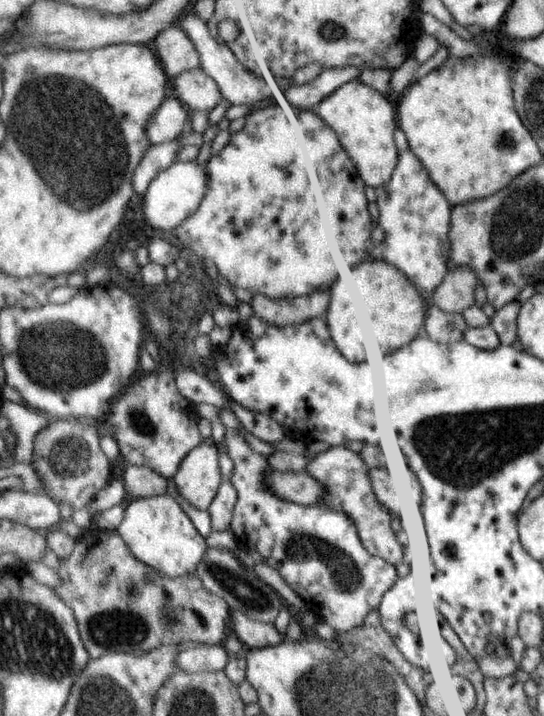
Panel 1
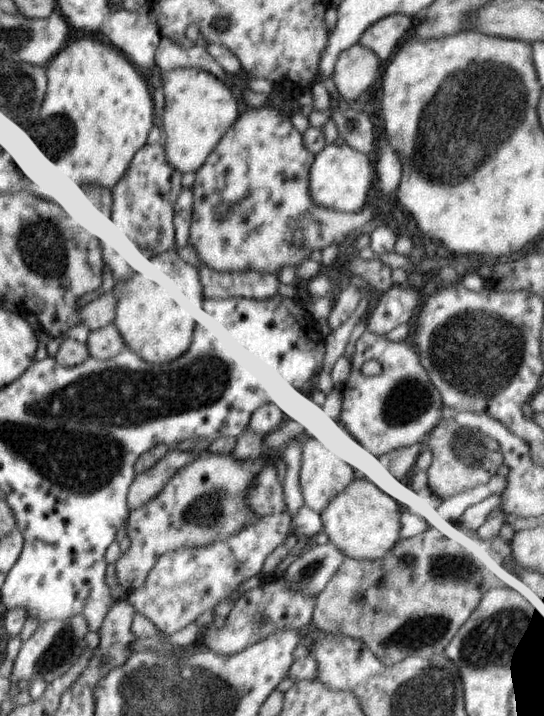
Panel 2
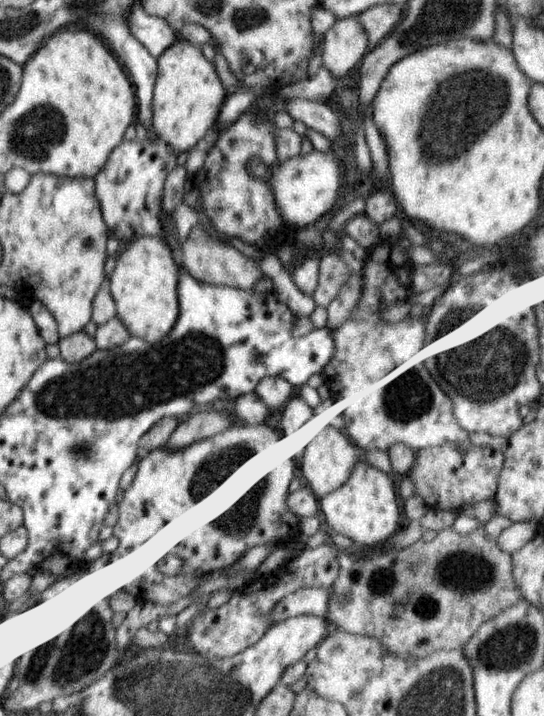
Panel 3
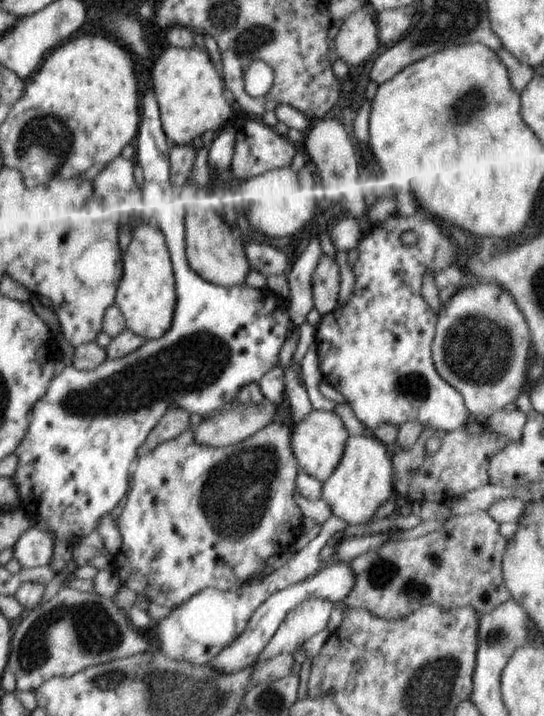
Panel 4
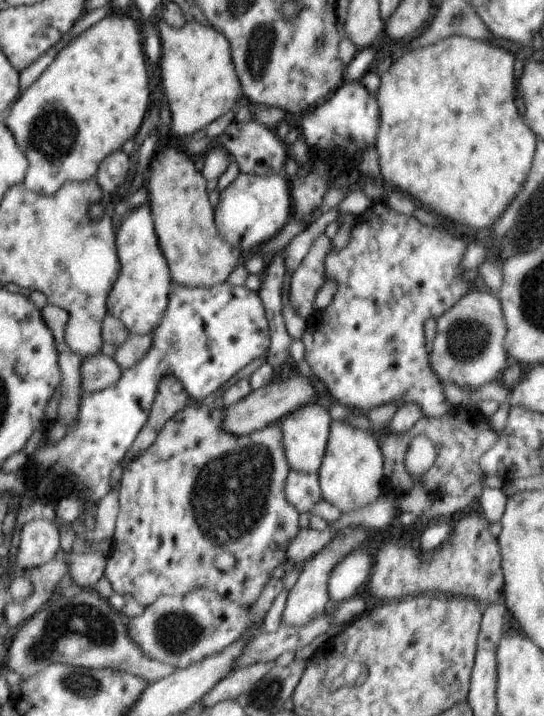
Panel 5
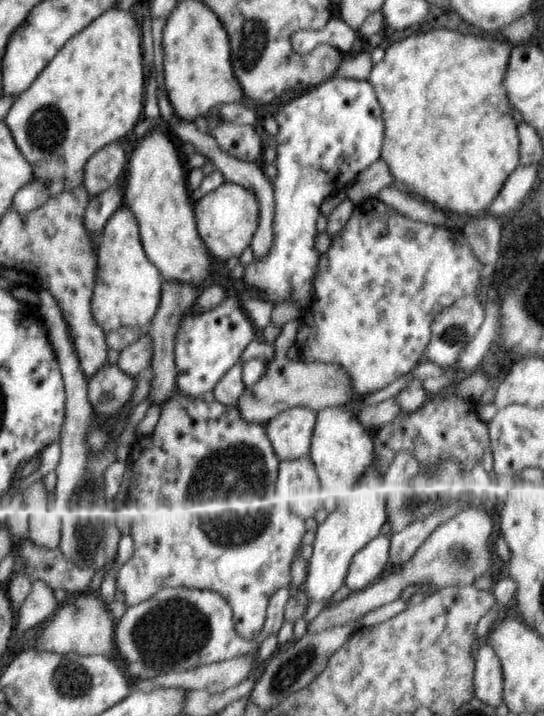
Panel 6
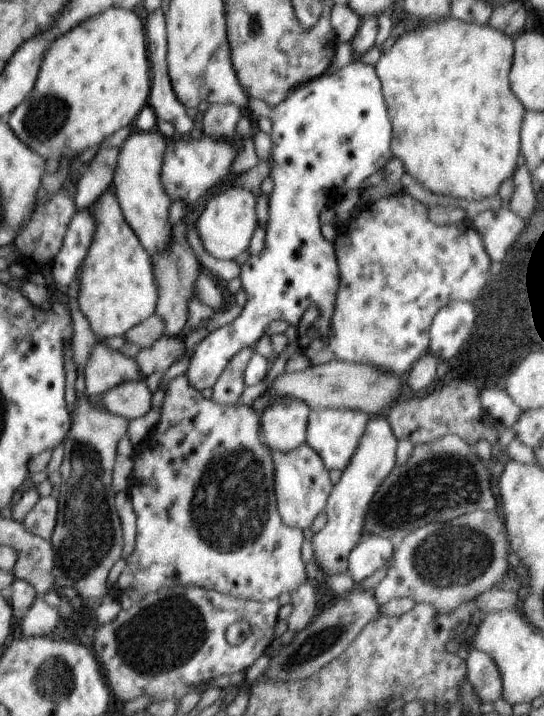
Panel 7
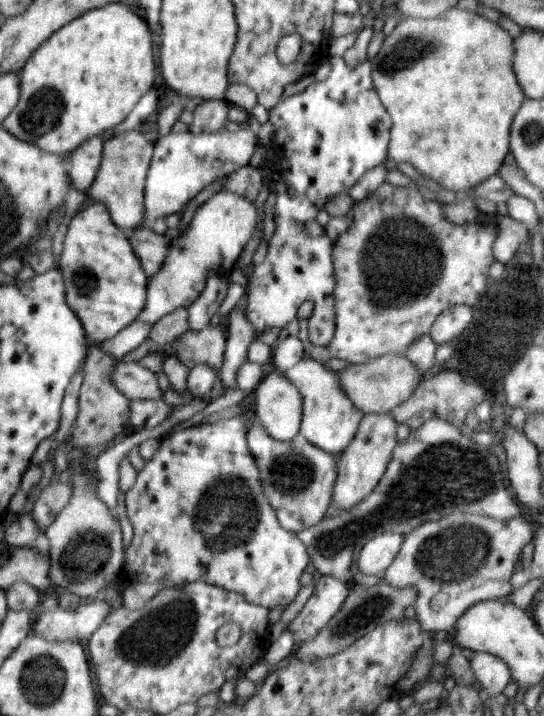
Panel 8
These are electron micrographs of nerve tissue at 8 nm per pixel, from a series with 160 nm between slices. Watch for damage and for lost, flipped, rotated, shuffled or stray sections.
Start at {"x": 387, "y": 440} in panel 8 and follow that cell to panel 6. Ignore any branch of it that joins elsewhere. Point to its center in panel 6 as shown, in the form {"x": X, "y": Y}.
{"x": 361, "y": 518}

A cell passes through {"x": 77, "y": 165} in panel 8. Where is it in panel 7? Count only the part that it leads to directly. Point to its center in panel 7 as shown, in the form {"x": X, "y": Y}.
{"x": 101, "y": 170}

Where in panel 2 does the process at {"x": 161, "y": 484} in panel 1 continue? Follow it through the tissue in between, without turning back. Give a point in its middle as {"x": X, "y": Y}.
{"x": 396, "y": 465}

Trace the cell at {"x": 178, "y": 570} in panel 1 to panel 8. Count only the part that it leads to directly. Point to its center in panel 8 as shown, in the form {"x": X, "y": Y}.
{"x": 329, "y": 421}

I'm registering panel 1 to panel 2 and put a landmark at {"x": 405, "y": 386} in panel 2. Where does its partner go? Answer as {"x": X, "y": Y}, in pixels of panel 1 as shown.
{"x": 134, "y": 394}

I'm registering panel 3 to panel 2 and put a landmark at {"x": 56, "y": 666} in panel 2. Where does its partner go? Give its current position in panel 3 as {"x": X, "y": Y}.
{"x": 71, "y": 675}

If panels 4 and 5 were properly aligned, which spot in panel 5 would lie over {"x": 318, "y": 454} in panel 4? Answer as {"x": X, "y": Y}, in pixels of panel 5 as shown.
{"x": 313, "y": 454}

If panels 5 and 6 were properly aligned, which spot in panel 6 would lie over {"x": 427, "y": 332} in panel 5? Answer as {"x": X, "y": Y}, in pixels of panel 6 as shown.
{"x": 422, "y": 332}

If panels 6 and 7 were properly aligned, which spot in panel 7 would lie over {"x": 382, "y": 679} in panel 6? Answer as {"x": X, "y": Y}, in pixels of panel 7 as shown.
{"x": 377, "y": 679}

